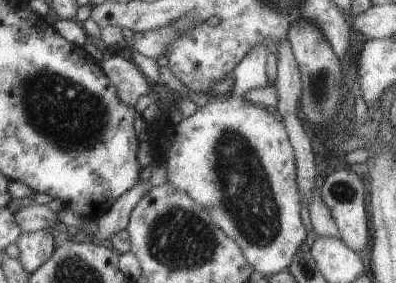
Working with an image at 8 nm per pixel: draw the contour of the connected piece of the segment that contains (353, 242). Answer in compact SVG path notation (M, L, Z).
M339 170L330 173L325 180L320 183L319 196L324 205L329 207L330 213L335 218L336 225L339 227L342 241L360 253L370 241L370 227L368 227L368 211L366 211L366 188L362 179L358 178L350 170Z

